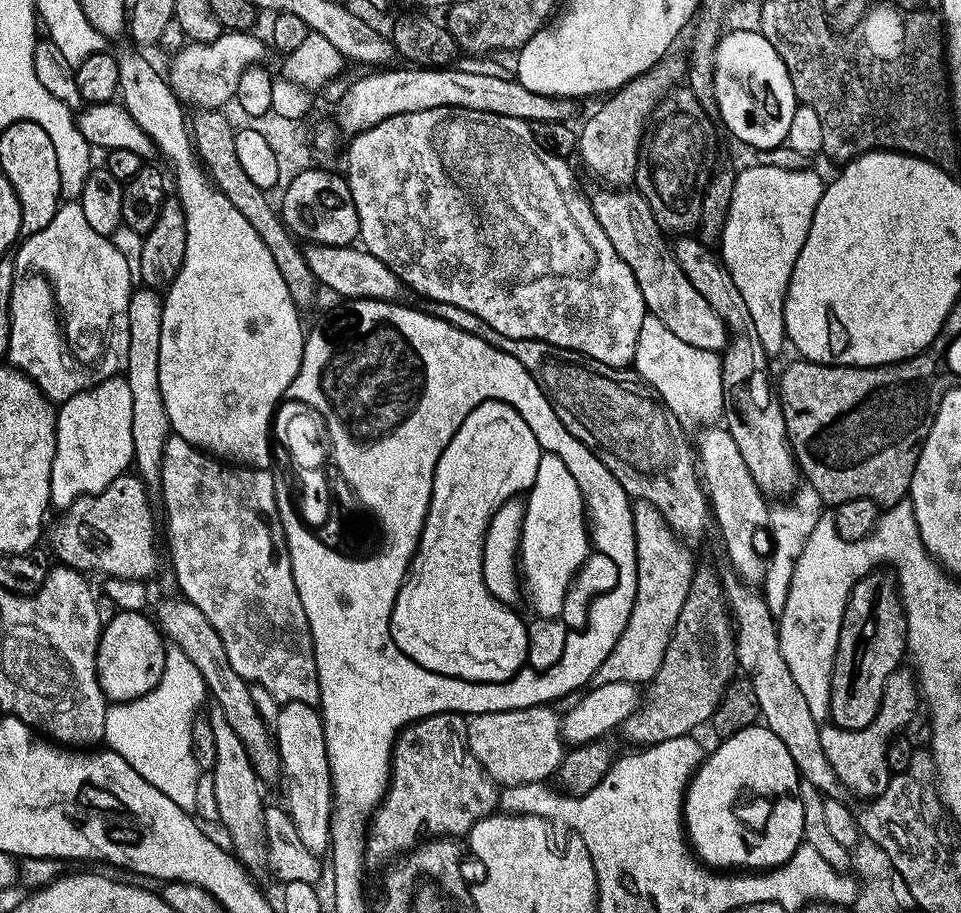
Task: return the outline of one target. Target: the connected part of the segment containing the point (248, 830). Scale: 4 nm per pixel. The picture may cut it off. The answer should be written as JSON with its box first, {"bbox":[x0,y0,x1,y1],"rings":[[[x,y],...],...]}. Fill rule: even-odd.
{"bbox":[206,703,267,872],"rings":[[[211,703],[206,710],[211,730],[214,733],[214,744],[217,747],[215,766],[211,774],[214,778],[214,791],[218,807],[219,823],[223,825],[232,842],[233,855],[245,868],[256,872],[267,863],[266,824],[262,814],[262,794],[260,779],[249,760],[248,751],[242,740],[235,734],[234,728],[226,720],[222,706]]]}

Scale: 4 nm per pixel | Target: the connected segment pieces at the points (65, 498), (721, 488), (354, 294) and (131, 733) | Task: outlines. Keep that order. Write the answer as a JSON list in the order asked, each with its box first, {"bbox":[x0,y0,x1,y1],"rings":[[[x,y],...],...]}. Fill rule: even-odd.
[{"bbox":[50,375,134,510],"rings":[[[123,375],[106,378],[59,405],[56,449],[50,470],[50,504],[53,509],[63,510],[80,496],[93,496],[131,469],[128,467],[134,463],[133,418],[134,402]]]},{"bbox":[698,426,770,573],"rings":[[[708,426],[700,436],[700,448],[698,444],[698,468],[702,473],[702,483],[708,494],[711,515],[714,517],[714,524],[720,527],[720,536],[724,539],[724,548],[728,556],[740,568],[748,572],[759,573],[762,568],[762,556],[756,553],[756,535],[768,528],[768,514],[770,504],[767,504],[765,493],[761,492],[758,482],[754,482],[754,474],[750,474],[750,466],[742,459],[738,451],[738,442],[724,426]]]},{"bbox":[303,244,410,302],"rings":[[[308,244],[303,251],[306,266],[310,266],[310,270],[314,274],[317,285],[319,285],[321,289],[329,288],[330,291],[337,292],[340,298],[347,298],[349,300],[386,300],[389,302],[400,302],[405,299],[403,297],[404,295],[409,295],[410,289],[408,285],[400,281],[398,274],[394,274],[394,270],[390,270],[390,266],[378,262],[378,258],[374,258],[374,254],[364,251],[363,247]]]},{"bbox":[103,643,206,813],"rings":[[[169,643],[164,653],[164,673],[150,694],[109,707],[103,743],[126,758],[126,762],[130,762],[130,766],[134,766],[134,770],[150,782],[150,786],[162,790],[170,802],[182,806],[182,810],[195,813],[195,794],[201,770],[190,750],[190,730],[194,718],[205,707],[206,689],[202,674],[198,674],[198,666],[182,654],[177,644]]]}]

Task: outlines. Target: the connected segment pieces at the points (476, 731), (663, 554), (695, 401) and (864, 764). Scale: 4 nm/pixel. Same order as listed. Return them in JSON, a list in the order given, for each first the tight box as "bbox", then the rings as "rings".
[{"bbox":[467,706,566,785],"rings":[[[552,706],[515,708],[478,714],[467,721],[468,748],[497,785],[544,782],[555,777],[566,745],[560,734],[561,717],[558,712],[556,716],[554,709]]]},{"bbox":[594,500,694,686],"rings":[[[636,500],[632,506],[632,521],[636,543],[634,606],[630,610],[626,630],[622,630],[618,642],[614,642],[614,650],[610,650],[606,662],[598,666],[594,677],[596,684],[630,682],[644,686],[654,678],[654,674],[658,674],[658,666],[662,666],[662,654],[666,654],[674,622],[678,622],[678,614],[682,614],[682,602],[686,602],[692,581],[694,563],[687,552],[689,549],[672,531],[666,518],[662,518],[660,511],[653,504]]]},{"bbox":[634,315,724,422],"rings":[[[645,315],[636,343],[634,368],[640,371],[641,378],[653,388],[651,391],[681,422],[716,422],[723,417],[724,375],[720,361],[721,357],[717,353],[682,342],[656,316]]]},{"bbox":[821,666,922,798],"rings":[[[901,666],[886,678],[882,690],[882,702],[874,722],[862,730],[846,730],[835,726],[821,727],[822,750],[830,766],[834,766],[834,774],[842,782],[845,793],[853,792],[856,796],[871,798],[886,790],[890,779],[887,766],[887,747],[895,736],[905,731],[908,723],[916,716],[916,707],[921,707],[922,697],[911,667]]]}]

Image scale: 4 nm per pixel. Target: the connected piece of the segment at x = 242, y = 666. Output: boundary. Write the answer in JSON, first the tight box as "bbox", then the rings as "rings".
{"bbox":[158,435,320,705],"rings":[[[169,435],[164,443],[164,452],[158,458],[160,464],[160,496],[164,499],[164,516],[168,519],[168,548],[172,551],[172,572],[176,575],[176,584],[180,587],[179,595],[189,600],[202,614],[206,614],[206,622],[218,630],[218,638],[222,638],[222,646],[226,646],[226,658],[230,658],[230,666],[234,666],[234,674],[238,674],[249,685],[264,686],[279,702],[297,700],[315,705],[320,698],[320,683],[316,677],[316,655],[312,649],[310,622],[306,622],[306,610],[302,610],[302,598],[298,598],[298,586],[294,586],[294,574],[290,566],[290,554],[286,546],[286,538],[282,530],[282,522],[278,514],[278,502],[274,498],[274,482],[277,477],[266,468],[249,468],[225,462],[186,442],[181,436]]]}

